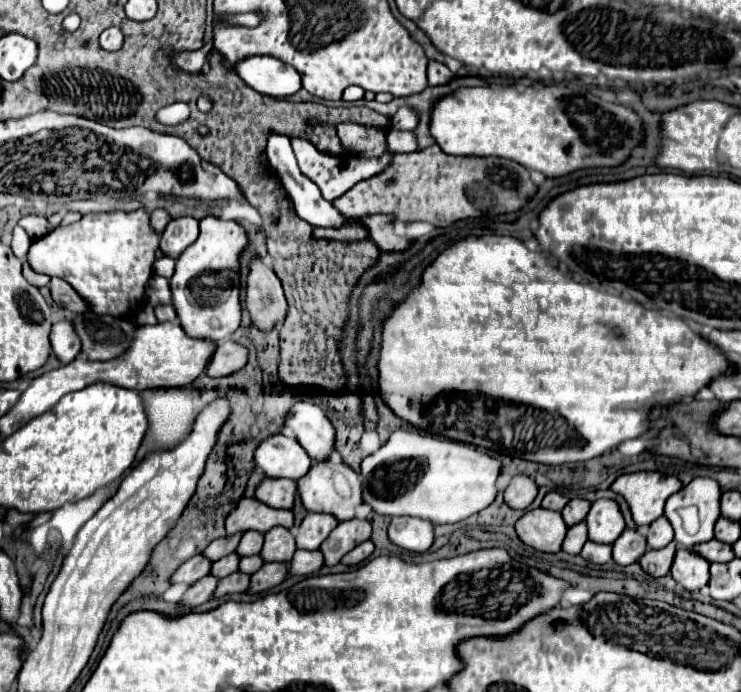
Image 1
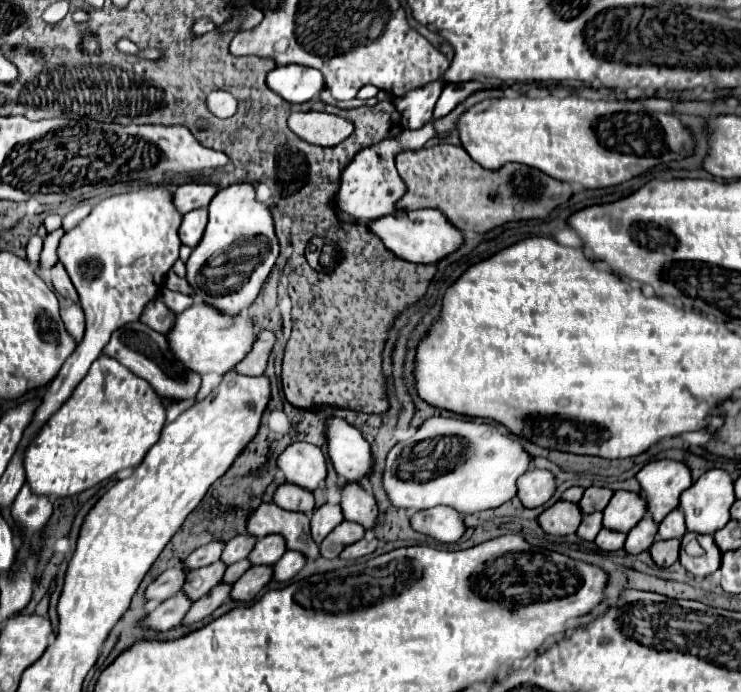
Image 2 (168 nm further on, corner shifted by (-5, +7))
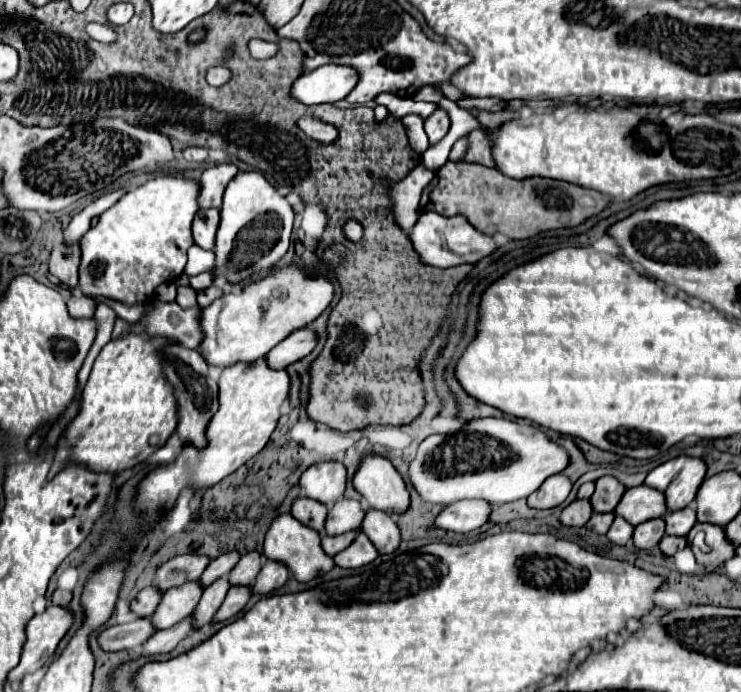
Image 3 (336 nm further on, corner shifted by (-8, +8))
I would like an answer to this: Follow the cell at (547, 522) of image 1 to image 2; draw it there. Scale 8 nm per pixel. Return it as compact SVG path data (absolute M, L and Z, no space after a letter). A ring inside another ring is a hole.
M555 502L553 506L549 506L547 510L541 512L537 522L539 522L541 530L547 534L567 536L577 530L577 526L581 524L581 518L583 518L583 514L577 504Z

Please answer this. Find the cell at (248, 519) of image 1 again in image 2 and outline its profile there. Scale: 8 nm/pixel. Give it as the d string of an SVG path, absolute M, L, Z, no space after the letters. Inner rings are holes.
M263 502L251 512L251 518L247 518L247 532L257 538L281 534L289 550L299 550L309 560L319 556L319 548L309 532L309 516L303 512L289 512L273 502Z

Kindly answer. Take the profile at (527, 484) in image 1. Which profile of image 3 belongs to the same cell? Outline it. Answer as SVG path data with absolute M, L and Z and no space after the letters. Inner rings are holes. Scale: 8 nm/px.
M564 475L548 477L542 483L542 487L528 497L528 505L534 509L558 507L566 501L566 497L570 495L570 489L572 489L572 481L568 477L564 477Z

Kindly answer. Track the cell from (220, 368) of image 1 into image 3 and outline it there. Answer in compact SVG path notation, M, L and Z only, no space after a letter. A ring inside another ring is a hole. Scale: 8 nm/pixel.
M310 327L298 329L292 335L288 335L282 343L278 343L266 355L266 361L272 369L284 369L284 367L304 359L306 355L310 355L314 351L316 343L318 343L318 335Z

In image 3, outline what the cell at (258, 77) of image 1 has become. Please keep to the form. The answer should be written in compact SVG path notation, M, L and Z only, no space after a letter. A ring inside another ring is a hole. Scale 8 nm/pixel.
M326 65L306 71L292 85L292 95L304 105L336 103L348 97L358 83L358 73L348 65Z

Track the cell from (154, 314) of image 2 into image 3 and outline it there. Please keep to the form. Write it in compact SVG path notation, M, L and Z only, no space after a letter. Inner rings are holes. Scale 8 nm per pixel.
M152 301L152 303L156 307L148 311L148 315L136 325L126 323L124 319L116 319L112 337L120 337L120 333L132 327L138 333L148 331L148 333L164 335L176 339L184 347L198 349L198 345L202 343L202 329L198 329L198 313L202 311L202 307L194 305L182 309L178 303L160 303L160 301Z

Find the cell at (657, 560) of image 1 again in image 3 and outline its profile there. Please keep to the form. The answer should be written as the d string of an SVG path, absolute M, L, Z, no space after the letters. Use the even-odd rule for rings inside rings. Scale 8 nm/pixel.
M666 535L662 541L660 541L660 549L664 555L674 555L678 549L684 549L688 543L686 543L686 537L670 537Z

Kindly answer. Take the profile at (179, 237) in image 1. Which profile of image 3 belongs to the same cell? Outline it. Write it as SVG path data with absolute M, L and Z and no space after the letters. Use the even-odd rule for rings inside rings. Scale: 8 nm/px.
M200 209L192 231L194 231L194 241L198 247L212 251L214 249L214 237L216 237L216 229L218 229L218 221L220 221L220 209Z

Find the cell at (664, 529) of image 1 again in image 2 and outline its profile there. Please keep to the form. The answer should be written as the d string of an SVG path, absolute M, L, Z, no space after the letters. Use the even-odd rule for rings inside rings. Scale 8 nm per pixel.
M675 508L671 514L667 514L667 518L663 518L663 522L659 524L659 538L661 540L671 540L677 538L681 540L685 534L685 520L683 520L683 512L681 508Z

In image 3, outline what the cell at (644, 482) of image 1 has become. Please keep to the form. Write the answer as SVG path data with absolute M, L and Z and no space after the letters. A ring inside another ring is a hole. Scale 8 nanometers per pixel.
M678 455L652 469L644 483L664 493L668 511L678 511L688 507L696 499L698 487L702 485L704 477L706 477L704 459Z

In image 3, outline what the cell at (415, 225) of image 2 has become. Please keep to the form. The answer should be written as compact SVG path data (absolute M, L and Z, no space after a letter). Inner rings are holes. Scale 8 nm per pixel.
M426 211L408 235L410 235L420 259L426 265L434 265L434 267L456 267L462 263L478 263L480 259L492 255L498 249L498 245L494 243L492 237L478 233L462 215L444 217L434 211Z

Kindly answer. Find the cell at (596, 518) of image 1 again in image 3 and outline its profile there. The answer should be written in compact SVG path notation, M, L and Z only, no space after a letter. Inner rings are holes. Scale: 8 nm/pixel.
M638 485L638 487L626 489L614 513L624 517L630 525L640 525L644 521L662 517L666 511L668 511L666 499L660 491L646 485Z

